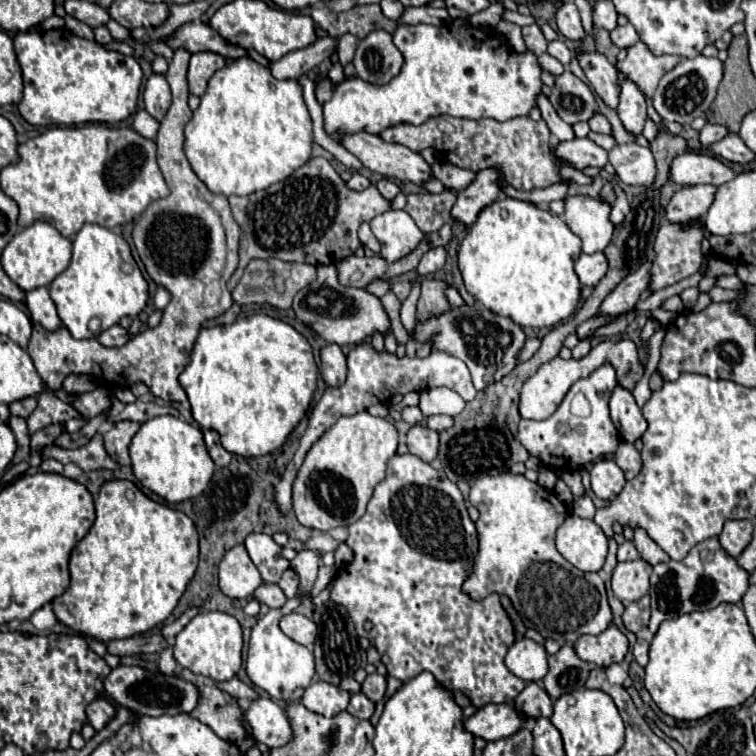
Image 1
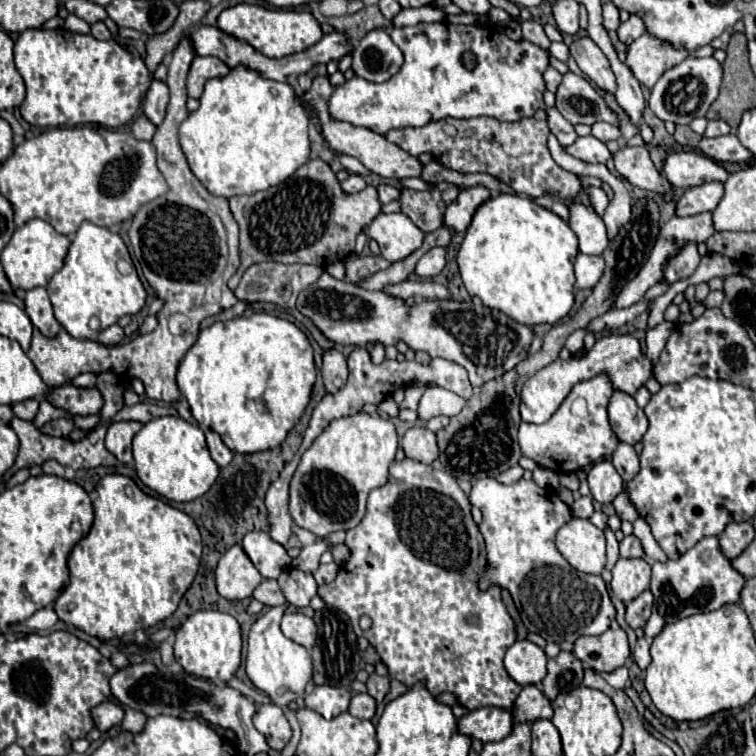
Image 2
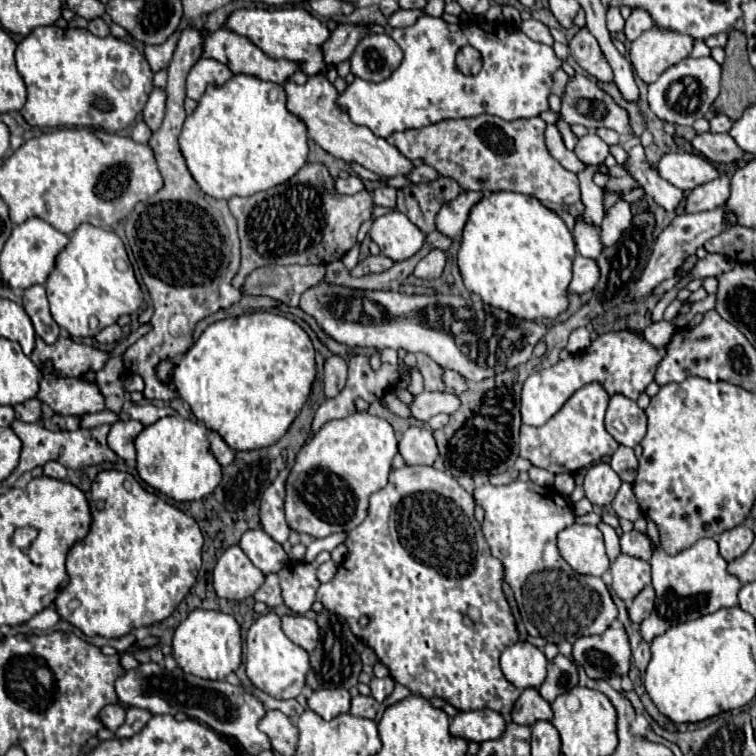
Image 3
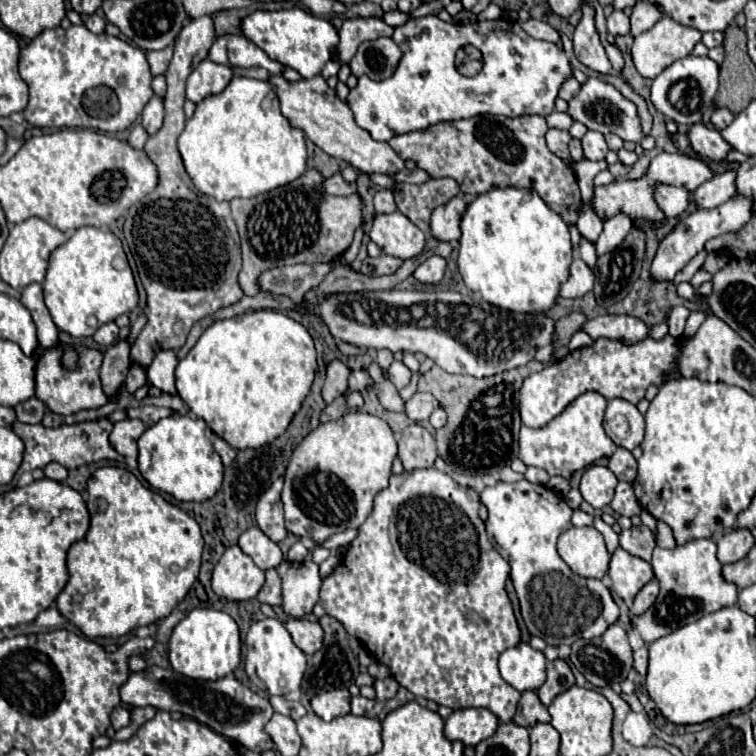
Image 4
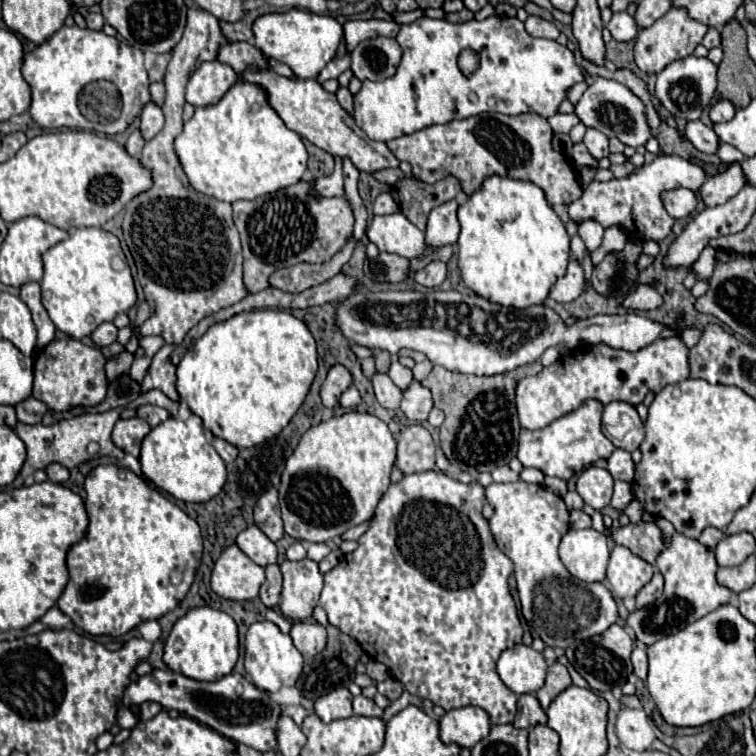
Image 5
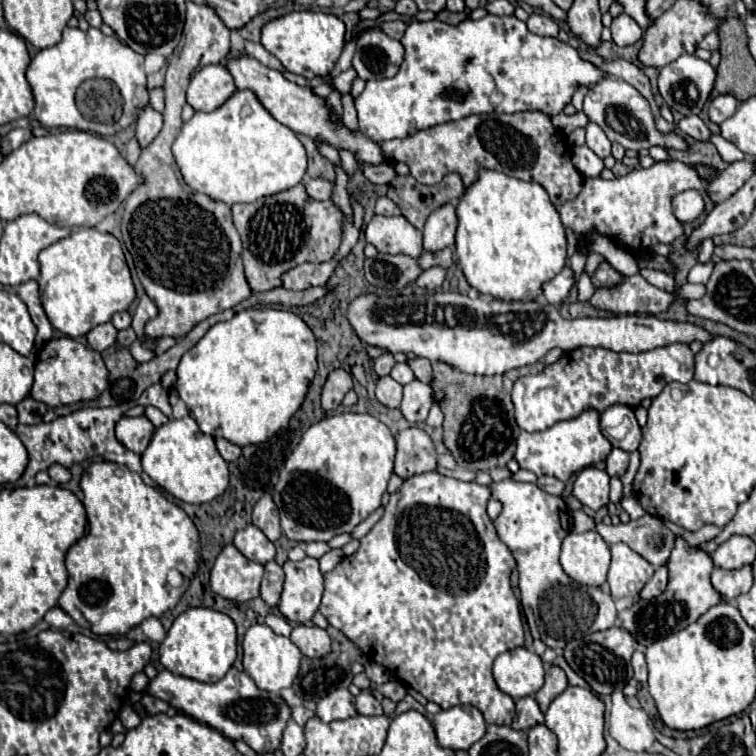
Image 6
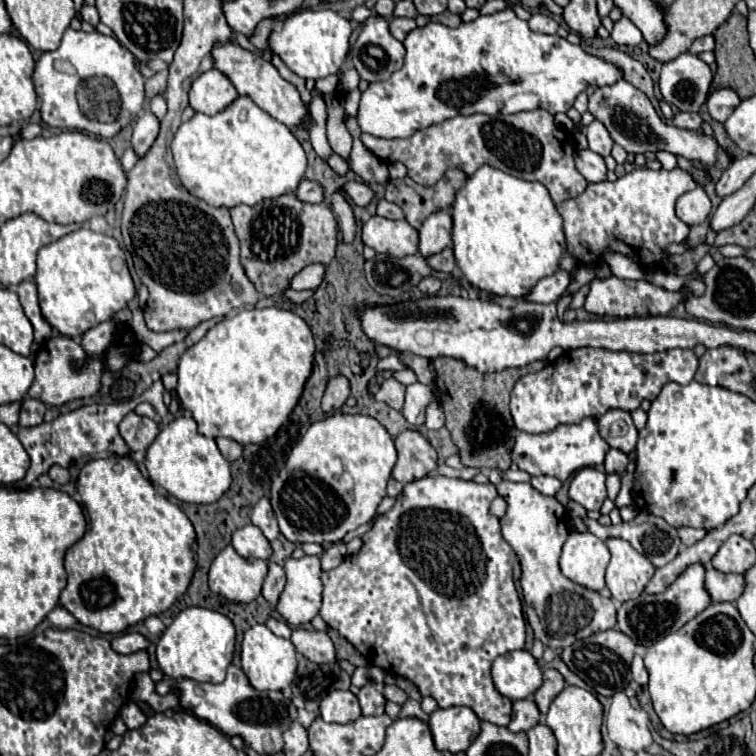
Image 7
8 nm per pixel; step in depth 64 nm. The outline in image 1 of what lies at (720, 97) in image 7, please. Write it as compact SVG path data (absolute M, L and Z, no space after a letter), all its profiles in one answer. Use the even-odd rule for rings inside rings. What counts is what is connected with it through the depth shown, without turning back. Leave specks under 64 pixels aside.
M708 122L708 124L704 126L704 130L700 132L700 142L702 142L702 146L706 148L708 144L724 138L726 134L728 134L728 128L726 128L726 126L722 126L722 124L710 124L710 122Z

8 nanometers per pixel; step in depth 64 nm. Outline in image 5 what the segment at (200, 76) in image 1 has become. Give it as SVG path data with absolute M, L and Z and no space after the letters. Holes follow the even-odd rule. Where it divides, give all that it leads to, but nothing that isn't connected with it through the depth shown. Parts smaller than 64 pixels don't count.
M224 62L200 64L186 86L186 102L192 106L212 106L236 84L236 72Z

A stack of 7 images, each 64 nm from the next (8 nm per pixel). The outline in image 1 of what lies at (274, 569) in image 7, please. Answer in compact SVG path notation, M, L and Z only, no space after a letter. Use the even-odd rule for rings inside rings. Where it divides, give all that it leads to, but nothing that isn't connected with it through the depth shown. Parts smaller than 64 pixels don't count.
M262 582L256 592L254 592L254 598L262 604L266 604L268 608L280 608L284 602L286 602L286 596L284 592L280 590L278 584L270 584L270 582Z

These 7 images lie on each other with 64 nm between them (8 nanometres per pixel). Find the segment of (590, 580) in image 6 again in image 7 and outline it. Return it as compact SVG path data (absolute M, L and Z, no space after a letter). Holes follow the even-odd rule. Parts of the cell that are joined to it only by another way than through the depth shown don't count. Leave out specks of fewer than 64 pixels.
M590 532L570 534L560 556L562 574L590 590L600 592L604 584L604 570L610 560L606 544Z

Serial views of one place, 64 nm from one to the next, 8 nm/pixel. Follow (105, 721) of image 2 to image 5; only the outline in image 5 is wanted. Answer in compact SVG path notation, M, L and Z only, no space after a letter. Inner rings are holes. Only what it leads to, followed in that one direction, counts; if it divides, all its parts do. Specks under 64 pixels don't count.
M122 706L122 708L118 710L118 724L120 724L122 728L126 728L126 730L132 730L132 728L138 724L138 718L132 714L130 708Z

